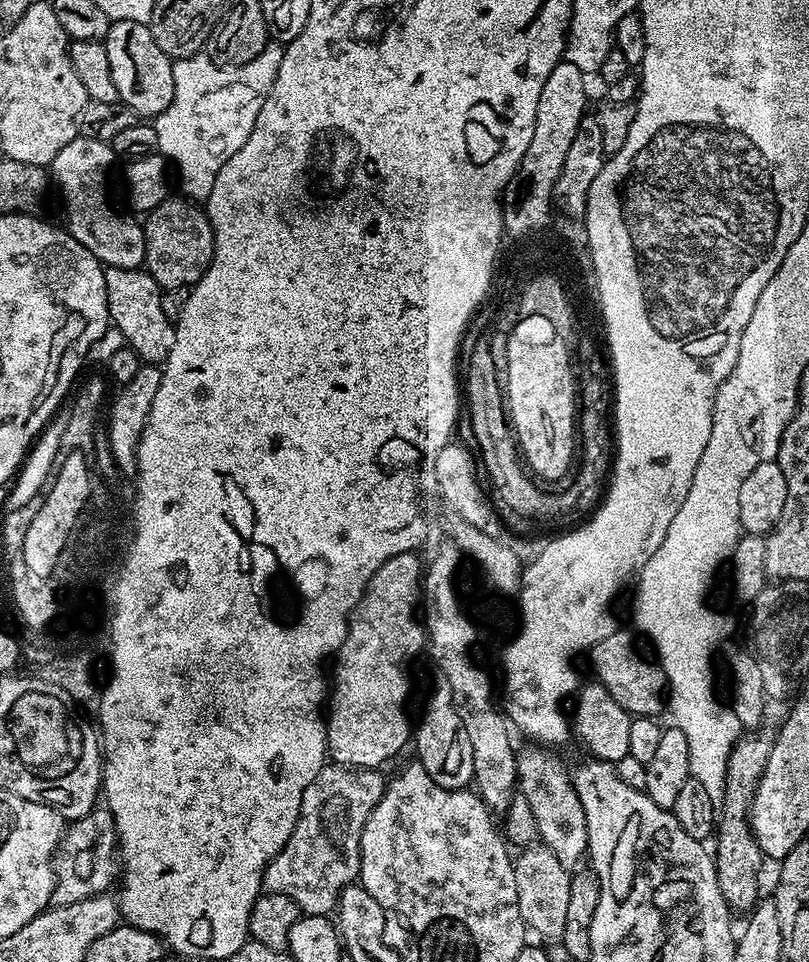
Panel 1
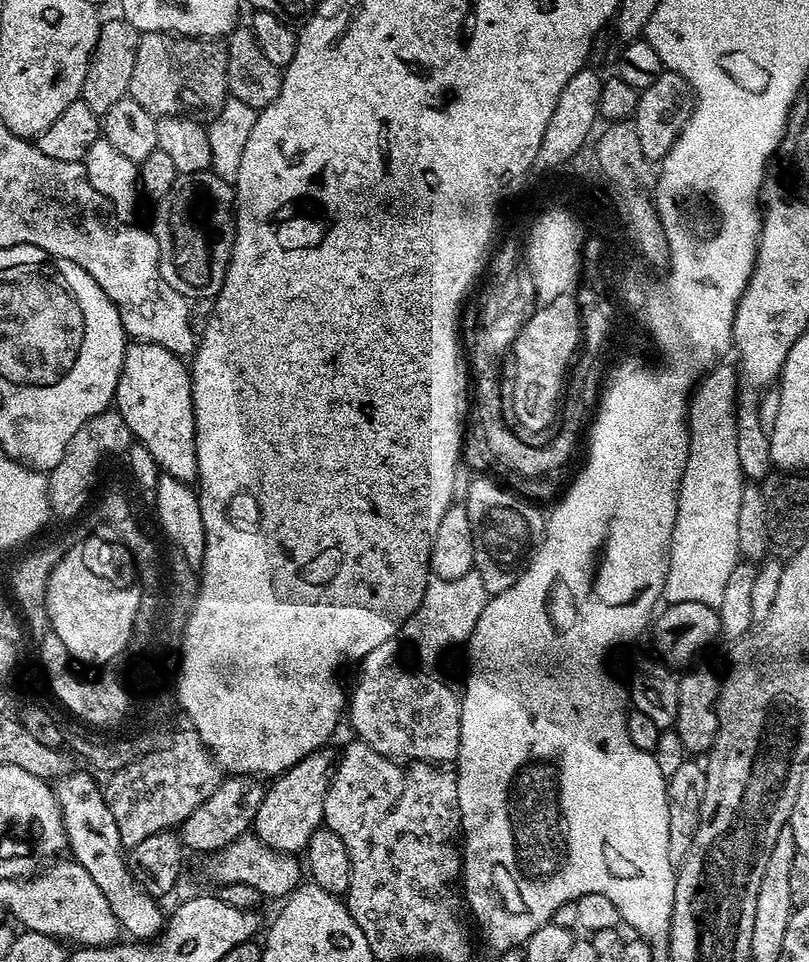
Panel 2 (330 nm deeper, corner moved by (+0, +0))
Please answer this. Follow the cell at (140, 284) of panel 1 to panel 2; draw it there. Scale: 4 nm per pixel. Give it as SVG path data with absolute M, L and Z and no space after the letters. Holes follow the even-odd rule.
M137 340L124 349L122 370L116 387L115 411L122 414L135 443L146 446L166 476L192 484L198 474L196 427L189 365L164 346Z

